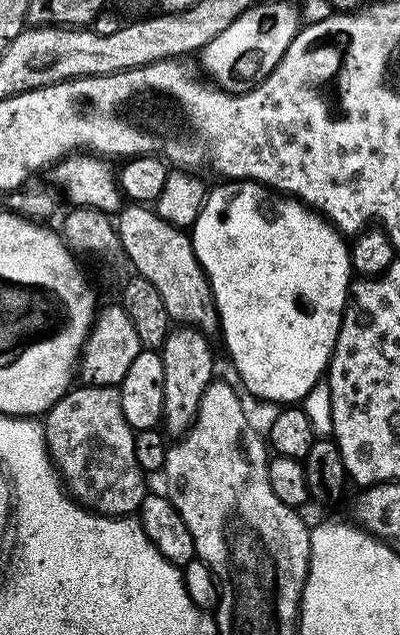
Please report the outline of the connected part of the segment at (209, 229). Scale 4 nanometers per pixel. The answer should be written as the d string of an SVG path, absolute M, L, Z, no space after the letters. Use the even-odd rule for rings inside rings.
M225 181L219 183L206 194L199 218L191 226L190 237L193 250L200 265L208 276L212 287L213 298L216 301L220 336L223 335L225 347L229 357L237 369L248 391L262 397L265 401L281 401L277 403L301 403L311 391L311 387L322 380L328 370L329 358L333 355L333 348L341 330L341 316L345 314L345 302L349 295L351 284L351 266L349 264L349 245L346 238L337 232L336 227L326 221L316 209L298 201L292 195L275 195L268 185L261 185L257 181Z

